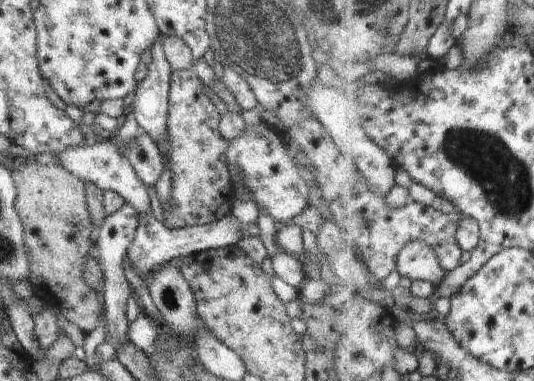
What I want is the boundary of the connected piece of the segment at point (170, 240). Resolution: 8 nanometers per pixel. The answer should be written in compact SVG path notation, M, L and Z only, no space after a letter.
M231 211L215 223L193 227L185 226L180 229L166 228L165 224L158 221L153 214L144 214L144 216L139 216L134 240L127 252L128 260L134 268L134 272L137 272L139 276L146 276L156 266L162 266L164 262L171 259L177 259L180 256L186 256L194 252L237 245L244 238L241 231L243 226L244 223L242 224Z

